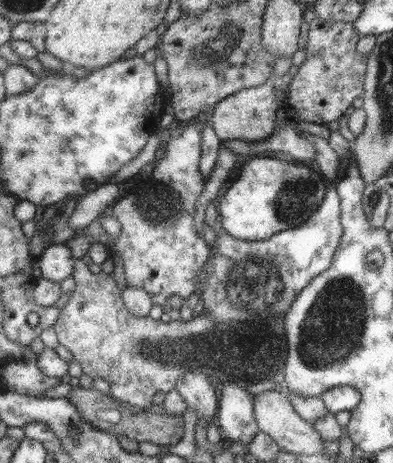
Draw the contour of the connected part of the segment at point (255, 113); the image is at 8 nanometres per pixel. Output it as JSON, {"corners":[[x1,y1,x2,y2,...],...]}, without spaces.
{"corners":[[271,73,265,83,257,85,257,87,239,89,215,103,212,113,209,115,209,122,215,136,220,141,237,139,260,143,274,134,277,129,275,113,279,106,274,98,274,87,277,82,278,80]]}

